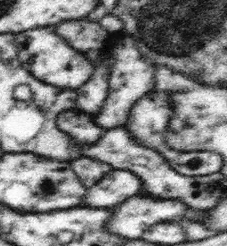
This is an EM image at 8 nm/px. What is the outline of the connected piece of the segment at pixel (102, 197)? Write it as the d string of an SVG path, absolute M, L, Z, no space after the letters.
M112 170L87 188L82 205L89 208L112 209L128 198L143 193L142 181L129 170Z

